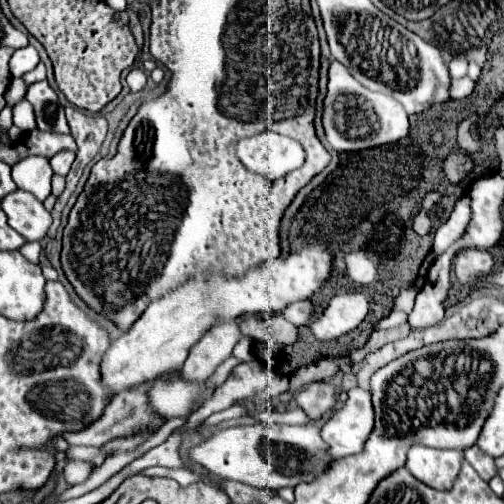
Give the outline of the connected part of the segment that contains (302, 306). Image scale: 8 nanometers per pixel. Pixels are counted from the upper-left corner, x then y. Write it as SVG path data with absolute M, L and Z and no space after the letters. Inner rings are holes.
M295 302L295 304L289 306L289 310L283 312L283 316L295 326L307 326L311 314L313 314L313 304L311 302Z

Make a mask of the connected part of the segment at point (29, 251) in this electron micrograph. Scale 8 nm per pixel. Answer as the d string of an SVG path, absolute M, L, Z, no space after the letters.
M27 242L27 244L21 246L21 254L23 254L29 262L39 262L41 244L39 244L39 242Z

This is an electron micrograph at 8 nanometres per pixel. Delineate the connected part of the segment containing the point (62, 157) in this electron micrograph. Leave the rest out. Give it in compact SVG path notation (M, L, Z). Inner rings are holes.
M61 152L61 154L57 154L55 158L51 158L51 168L53 168L55 174L67 176L67 172L71 170L73 160L75 160L75 154L71 154L71 152Z

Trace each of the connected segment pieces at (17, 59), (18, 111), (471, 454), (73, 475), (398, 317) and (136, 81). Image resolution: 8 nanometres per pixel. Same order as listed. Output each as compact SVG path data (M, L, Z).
M25 46L15 50L15 54L11 56L9 68L11 68L11 76L23 76L25 72L33 70L39 64L39 54L33 46Z
M27 100L19 102L15 108L13 108L13 124L19 126L23 132L31 132L35 130L35 114L33 114L33 108L29 106Z
M471 446L465 450L465 460L471 462L471 466L477 470L477 474L489 482L493 476L497 476L497 468L495 468L495 460L491 460L491 456L483 454L477 446Z
M71 460L67 466L65 466L65 480L73 486L73 484L79 484L83 480L87 480L93 472L93 464L91 462L81 462L81 460Z
M391 312L387 318L377 322L373 330L389 330L389 328L395 328L399 324L405 324L405 322L407 322L407 314L405 312Z
M133 68L133 70L127 74L127 84L129 84L131 92L139 92L139 90L145 88L145 84L147 84L147 74L141 72L141 70L137 70L137 68Z

